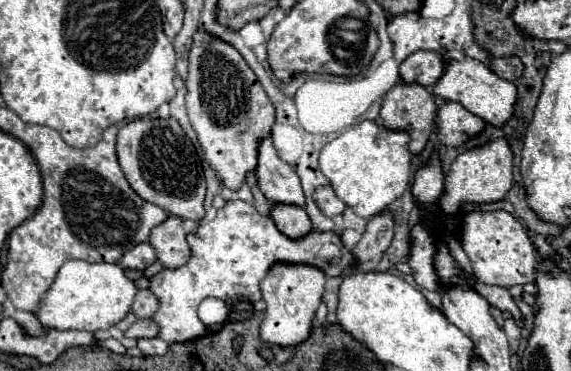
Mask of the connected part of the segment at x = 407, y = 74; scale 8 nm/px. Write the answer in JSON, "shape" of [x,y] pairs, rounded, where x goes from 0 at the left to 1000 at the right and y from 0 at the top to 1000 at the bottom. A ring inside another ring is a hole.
{"shape":[[[751,135],[723,140],[702,173],[702,210],[706,221],[730,221],[737,232],[755,232],[779,199],[779,167],[783,156],[772,140]]]}

